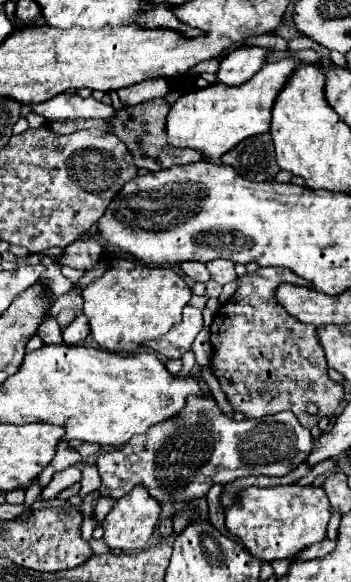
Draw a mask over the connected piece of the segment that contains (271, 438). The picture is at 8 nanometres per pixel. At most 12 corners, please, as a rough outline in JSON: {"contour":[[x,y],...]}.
{"contour":[[212,396],[96,456],[100,496],[160,504],[286,476],[310,430],[292,412],[236,422]]}

